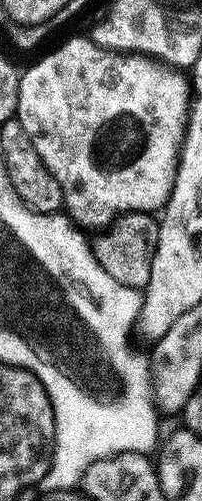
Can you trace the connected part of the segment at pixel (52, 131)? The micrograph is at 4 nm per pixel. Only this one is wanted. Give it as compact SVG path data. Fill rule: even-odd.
M87 36L72 37L65 45L58 46L53 53L46 54L41 61L34 62L28 70L25 68L20 78L16 117L22 123L26 135L30 135L30 143L34 143L38 155L42 155L42 163L50 167L54 179L58 179L59 185L62 186L67 216L85 230L99 231L110 225L122 213L152 213L163 207L172 193L172 183L176 178L178 146L182 141L182 117L176 114L176 92L180 89L180 81L174 74L163 73L162 70L155 69L147 63L152 64L144 59L129 59L127 56L102 49Z

